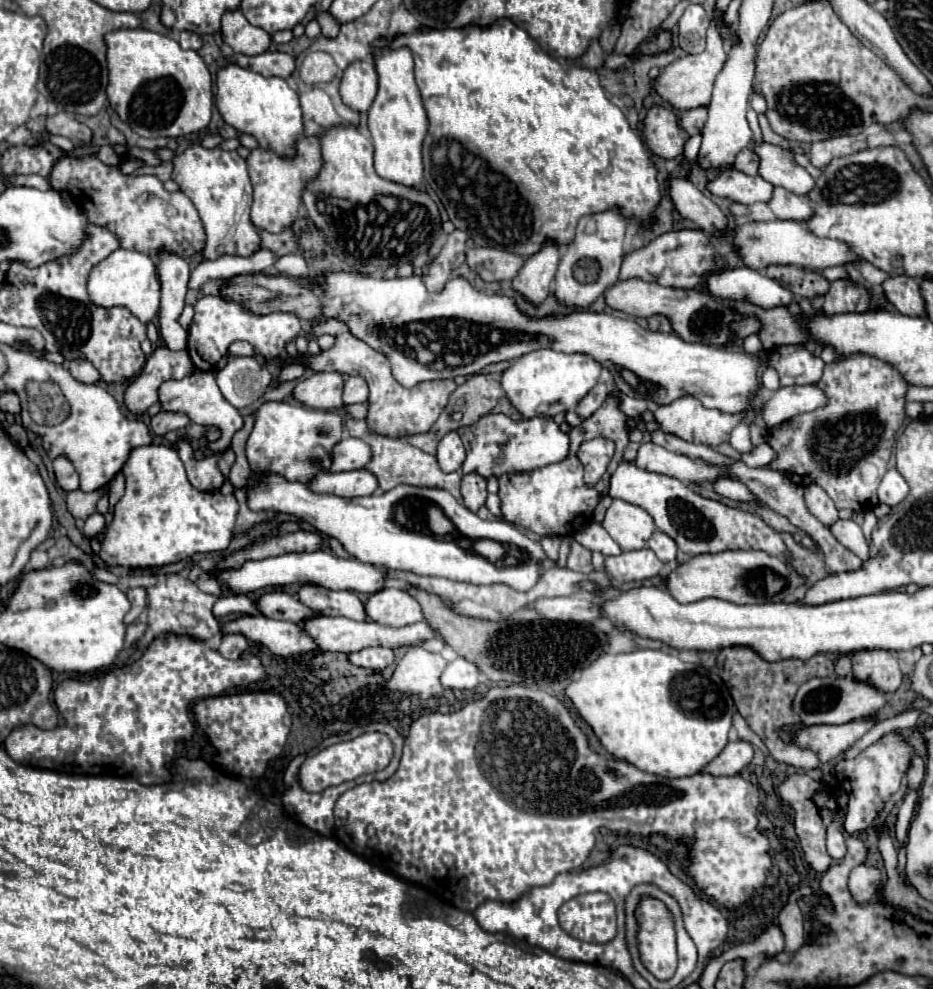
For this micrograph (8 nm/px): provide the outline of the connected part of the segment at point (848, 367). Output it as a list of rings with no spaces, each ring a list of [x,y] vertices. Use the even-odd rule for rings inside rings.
[[[849,355],[839,363],[825,365],[823,377],[817,383],[819,389],[825,389],[829,397],[829,405],[793,417],[793,425],[789,429],[773,429],[769,433],[769,445],[779,453],[779,459],[771,463],[771,469],[787,473],[787,477],[801,485],[801,477],[809,477],[813,483],[821,485],[829,497],[835,501],[837,509],[851,511],[871,511],[877,501],[877,485],[887,471],[887,461],[891,457],[895,433],[905,423],[905,393],[909,383],[903,375],[889,363],[875,359],[871,355]]]

